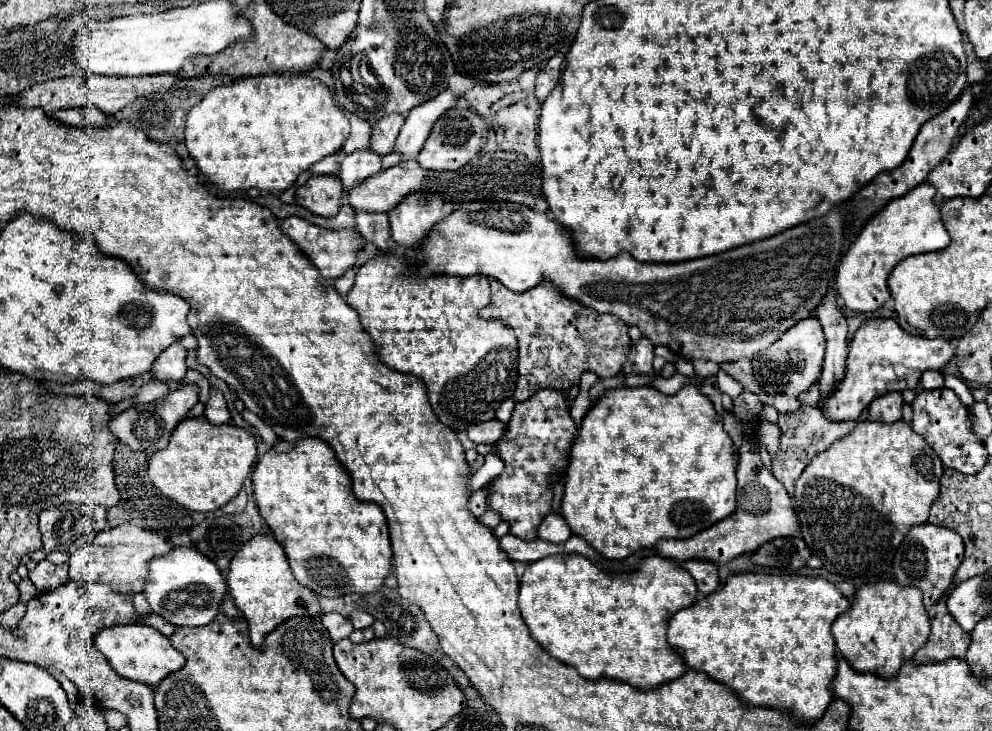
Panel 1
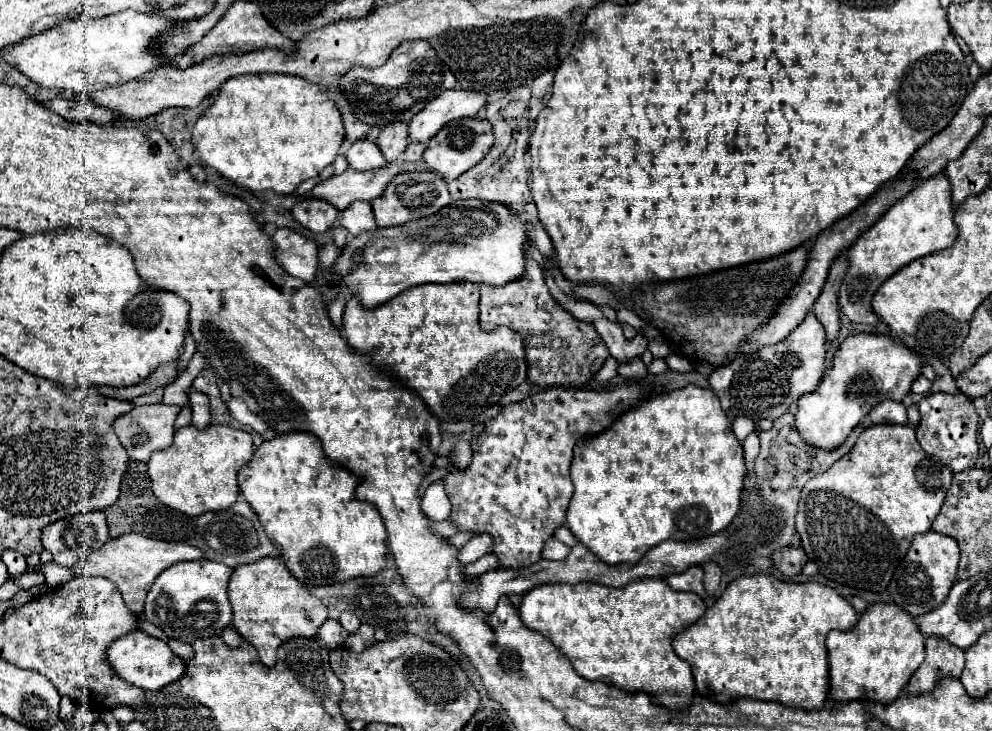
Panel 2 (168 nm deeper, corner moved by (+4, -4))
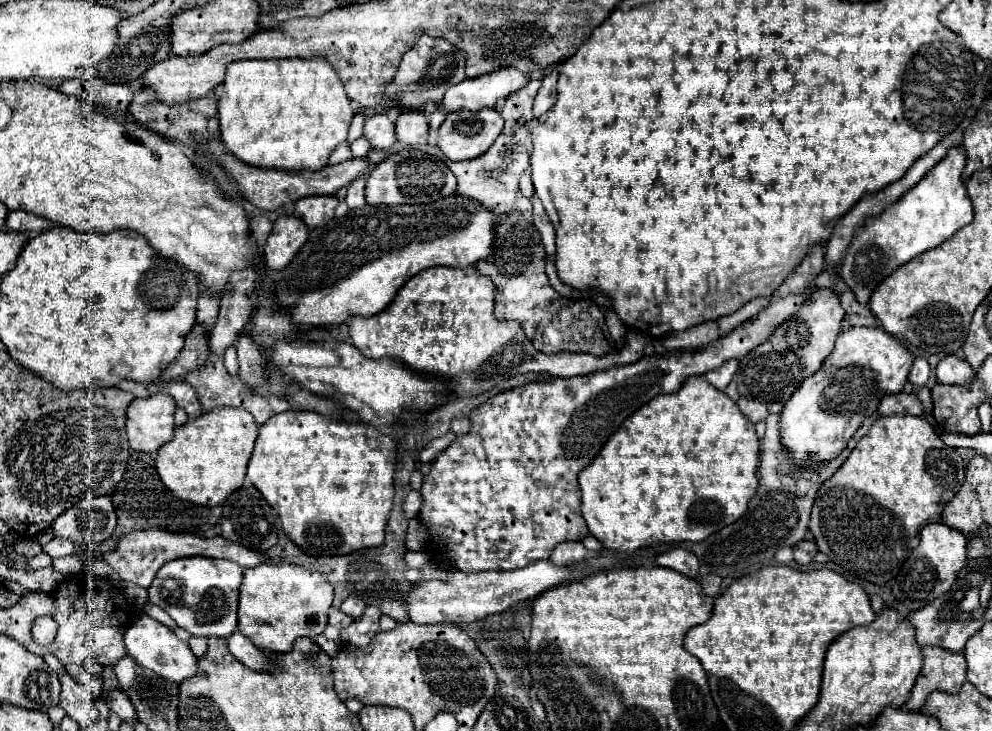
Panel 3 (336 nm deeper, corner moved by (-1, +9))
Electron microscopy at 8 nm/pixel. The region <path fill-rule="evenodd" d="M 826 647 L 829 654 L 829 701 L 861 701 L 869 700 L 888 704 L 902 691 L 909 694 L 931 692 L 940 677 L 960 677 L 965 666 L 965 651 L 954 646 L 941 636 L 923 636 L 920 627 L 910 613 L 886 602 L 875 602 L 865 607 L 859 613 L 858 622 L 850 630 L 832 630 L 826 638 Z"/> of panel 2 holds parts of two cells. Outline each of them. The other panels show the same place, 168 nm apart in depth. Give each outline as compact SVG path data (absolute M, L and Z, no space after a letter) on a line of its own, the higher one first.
M875 602L859 613L858 622L850 630L832 630L826 638L829 654L829 701L869 700L888 704L902 691L905 691L909 679L925 658L925 636L910 613L886 602Z
M941 636L925 637L925 658L909 679L909 694L931 692L940 677L960 677L965 666L965 651Z

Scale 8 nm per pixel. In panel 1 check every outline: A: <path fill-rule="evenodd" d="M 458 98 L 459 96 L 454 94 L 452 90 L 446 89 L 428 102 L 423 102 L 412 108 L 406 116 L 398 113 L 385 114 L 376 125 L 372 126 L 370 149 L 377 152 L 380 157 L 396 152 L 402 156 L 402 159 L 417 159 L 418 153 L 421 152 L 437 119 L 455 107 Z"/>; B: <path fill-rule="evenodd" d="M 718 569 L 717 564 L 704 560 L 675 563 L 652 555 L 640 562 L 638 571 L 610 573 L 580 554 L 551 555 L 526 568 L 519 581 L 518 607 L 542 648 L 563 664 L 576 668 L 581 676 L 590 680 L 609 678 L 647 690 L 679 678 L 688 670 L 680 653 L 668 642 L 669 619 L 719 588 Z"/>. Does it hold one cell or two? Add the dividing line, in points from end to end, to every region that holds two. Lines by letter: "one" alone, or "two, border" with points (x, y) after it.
A: two, border (406, 116), (399, 129), (393, 151)
B: two, border (679, 563), (695, 582), (700, 596)

